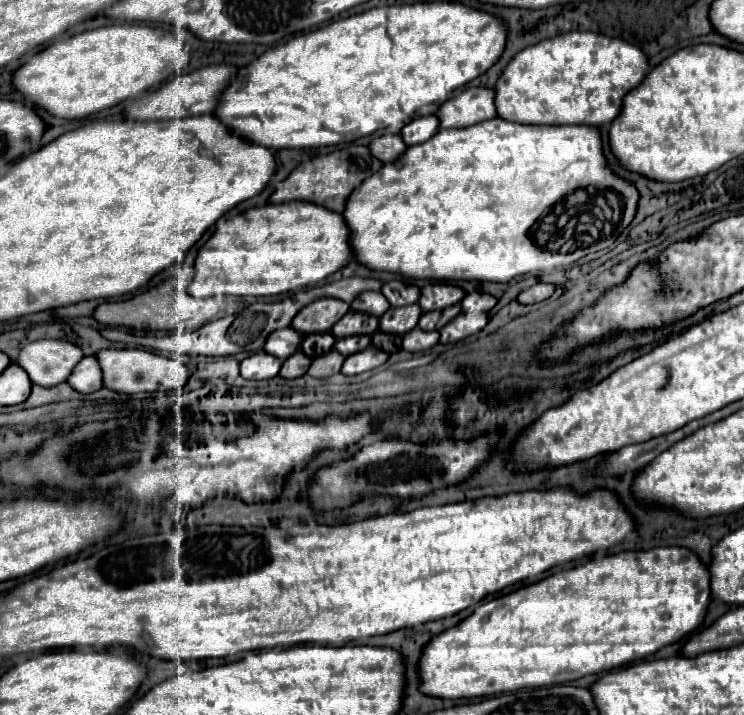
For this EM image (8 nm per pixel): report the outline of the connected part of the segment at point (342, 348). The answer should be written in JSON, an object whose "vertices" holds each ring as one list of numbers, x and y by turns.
{"vertices":[[352,335,352,337,344,337,344,339,338,339,334,349,340,351,344,357,352,355,352,353,358,353,362,349,366,349,370,345,370,337,368,335]]}

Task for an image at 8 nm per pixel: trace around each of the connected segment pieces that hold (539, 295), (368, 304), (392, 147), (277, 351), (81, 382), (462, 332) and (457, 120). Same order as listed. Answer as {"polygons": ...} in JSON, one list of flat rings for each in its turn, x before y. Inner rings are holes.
{"polygons":[[[538,283,538,285,522,291,518,295,518,301,520,303,538,303,538,301,548,299,554,291,556,291,556,285,552,285,552,283]],[[364,291,364,293,360,293,360,295,352,301,350,309,380,317,380,315,384,315,384,311,390,309,390,303,388,303,388,299,386,299,380,291]],[[384,135,370,143,370,151,382,163,392,163,406,151,406,143,400,139,400,135]],[[286,327,286,329,274,331,266,339,264,351,278,357,280,361,286,361,292,353,296,353,300,349,300,339,302,339,302,335,298,331,294,331,292,327]],[[84,357,76,371,68,377,68,385,72,389,100,389,102,387,102,371,96,357]],[[460,313,448,327,440,329,440,343,458,343,468,335,474,335,484,329,488,323,488,313]],[[470,87,448,99,438,109,440,127,470,127,480,121,488,121,496,117,496,91,484,87]]]}

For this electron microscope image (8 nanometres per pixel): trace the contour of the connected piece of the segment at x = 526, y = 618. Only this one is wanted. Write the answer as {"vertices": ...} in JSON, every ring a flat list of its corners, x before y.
{"vertices":[[656,547,656,549,648,549,648,551,622,551,622,553,616,553,616,555,604,555,604,557,598,557,598,559,590,559,584,565,554,573,554,575,538,581,538,583,532,583,532,585,520,587,516,591,510,591,502,597,496,597,496,599,480,605,468,619,464,619,456,627,452,627,448,631,444,631,442,635,434,637,426,645,426,649,422,653,422,659,420,659,422,691,426,695,446,697,446,699,482,697,482,695,496,695,496,693,516,691,516,689,524,689,524,687,544,687,544,685,554,685,554,683,566,683,566,681,580,679,584,675,608,671,608,669,618,667,618,665,642,661,642,659,654,655,658,649,680,641,690,631,696,631,704,623,704,617,708,613,710,601,712,601,710,595,712,595,712,587,710,587,708,567,702,563,702,559,694,551,690,551,686,547]]}

